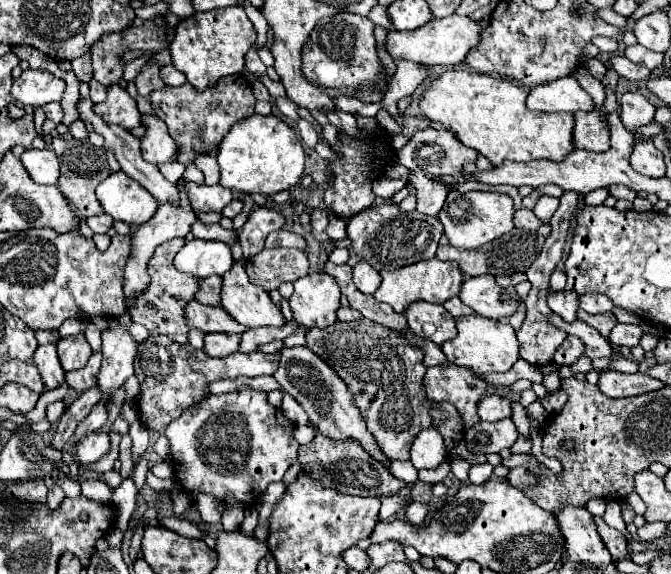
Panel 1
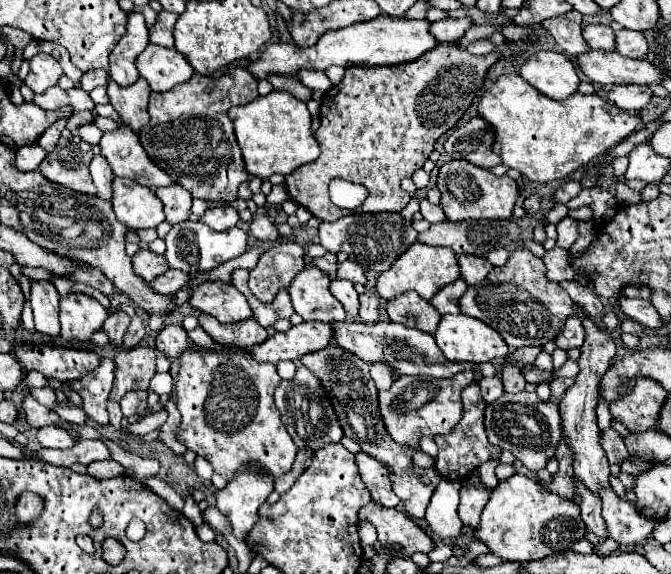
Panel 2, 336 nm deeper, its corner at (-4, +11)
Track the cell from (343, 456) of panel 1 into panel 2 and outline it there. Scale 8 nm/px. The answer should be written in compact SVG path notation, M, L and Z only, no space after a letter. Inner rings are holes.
M356 453L356 465L358 465L360 477L362 477L364 485L368 487L368 491L372 493L374 501L378 501L384 507L396 507L400 503L398 497L392 493L392 485L390 485L386 469L382 465L378 465L378 461L374 461L366 453Z

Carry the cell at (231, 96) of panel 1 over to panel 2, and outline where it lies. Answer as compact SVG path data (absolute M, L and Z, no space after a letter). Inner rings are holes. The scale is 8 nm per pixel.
M234 65L222 77L206 77L194 73L190 81L176 85L164 93L150 93L150 123L140 129L140 143L148 157L160 165L178 185L188 189L192 197L212 201L234 201L238 187L248 179L242 165L242 153L234 137L228 117L230 107L246 105L258 97L258 79L246 69Z

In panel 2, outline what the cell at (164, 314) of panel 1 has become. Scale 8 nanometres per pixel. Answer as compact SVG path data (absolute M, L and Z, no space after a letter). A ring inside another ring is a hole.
M140 249L136 257L132 257L132 265L134 265L134 271L146 281L152 281L154 277L168 271L168 263L164 255L158 255L150 249Z

